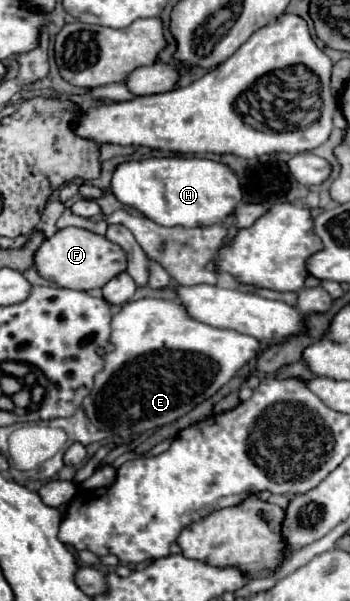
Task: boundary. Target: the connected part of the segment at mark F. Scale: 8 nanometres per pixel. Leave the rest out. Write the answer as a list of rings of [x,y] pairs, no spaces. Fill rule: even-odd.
[[[61,228],[51,238],[45,238],[37,248],[35,256],[35,270],[45,280],[71,290],[93,290],[103,288],[119,270],[127,268],[127,258],[119,246],[109,242],[105,236],[89,232],[85,228]]]

